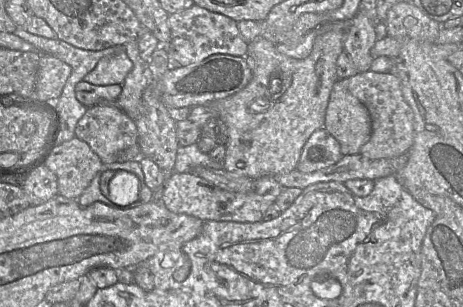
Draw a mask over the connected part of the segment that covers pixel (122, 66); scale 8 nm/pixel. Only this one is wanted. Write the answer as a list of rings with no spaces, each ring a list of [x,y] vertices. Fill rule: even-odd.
[[[125,51],[116,55],[101,58],[96,67],[89,72],[84,80],[94,85],[122,85],[126,76],[133,68],[133,62]]]

